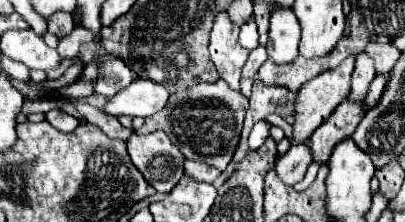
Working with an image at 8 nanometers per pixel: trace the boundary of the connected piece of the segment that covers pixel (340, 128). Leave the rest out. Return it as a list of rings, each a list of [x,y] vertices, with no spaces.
[[[344,101],[336,107],[336,111],[312,133],[310,149],[312,157],[318,163],[326,163],[334,145],[342,139],[350,137],[358,123],[364,117],[364,101]]]

